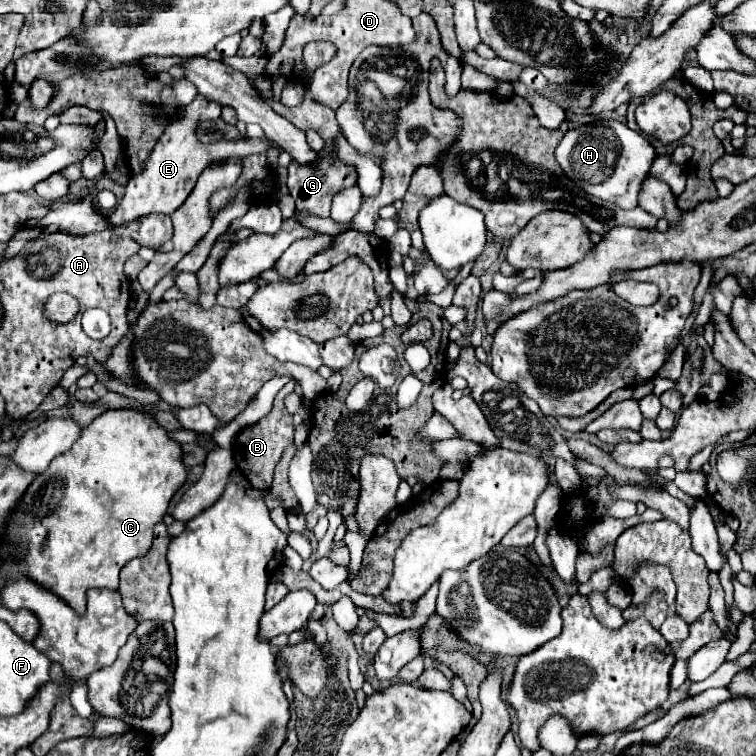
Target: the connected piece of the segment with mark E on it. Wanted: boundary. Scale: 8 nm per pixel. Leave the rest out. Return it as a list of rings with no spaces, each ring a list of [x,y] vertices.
[[[198,94],[192,103],[184,107],[182,117],[170,121],[170,125],[164,129],[162,137],[158,139],[156,147],[152,149],[150,157],[146,159],[146,165],[142,167],[142,171],[138,175],[132,175],[128,185],[126,185],[126,193],[120,201],[120,205],[116,207],[116,211],[110,215],[110,221],[114,225],[122,225],[128,221],[134,221],[138,217],[150,215],[150,213],[174,213],[190,195],[190,191],[194,189],[194,183],[198,179],[198,175],[214,161],[218,159],[230,159],[230,157],[246,157],[252,153],[266,153],[266,149],[270,145],[276,143],[268,143],[268,141],[242,141],[242,139],[216,139],[210,143],[202,143],[198,139],[198,125],[200,121],[214,121],[220,119],[220,111],[222,105],[217,102],[210,101],[204,96]]]

